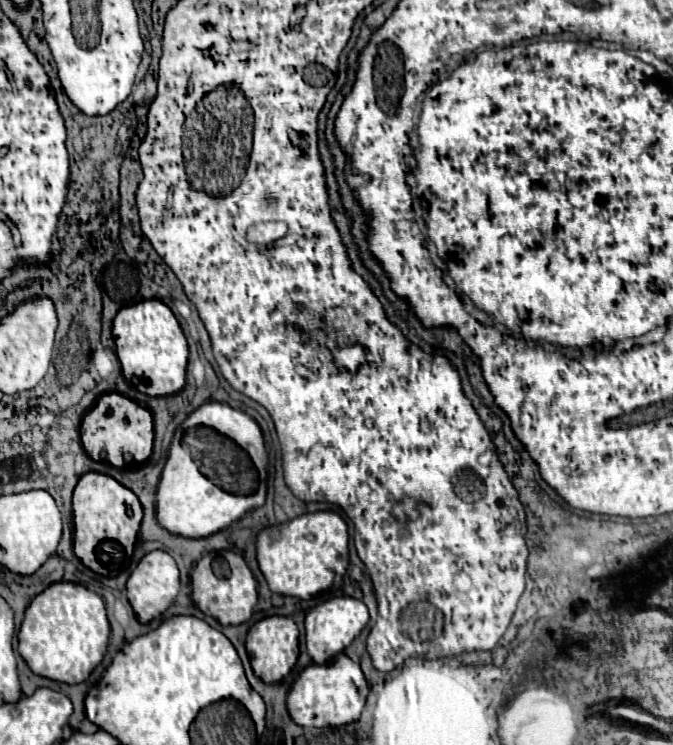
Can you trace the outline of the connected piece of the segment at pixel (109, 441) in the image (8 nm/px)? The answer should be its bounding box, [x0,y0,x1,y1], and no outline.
[82,392,154,468]

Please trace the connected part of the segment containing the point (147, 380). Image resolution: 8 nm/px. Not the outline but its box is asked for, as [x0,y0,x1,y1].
[112,300,188,396]

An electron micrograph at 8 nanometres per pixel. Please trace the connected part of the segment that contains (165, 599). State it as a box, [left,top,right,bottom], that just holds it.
[128,550,180,622]

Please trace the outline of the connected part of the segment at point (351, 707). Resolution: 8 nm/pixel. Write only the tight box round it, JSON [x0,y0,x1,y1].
[288,654,368,728]

